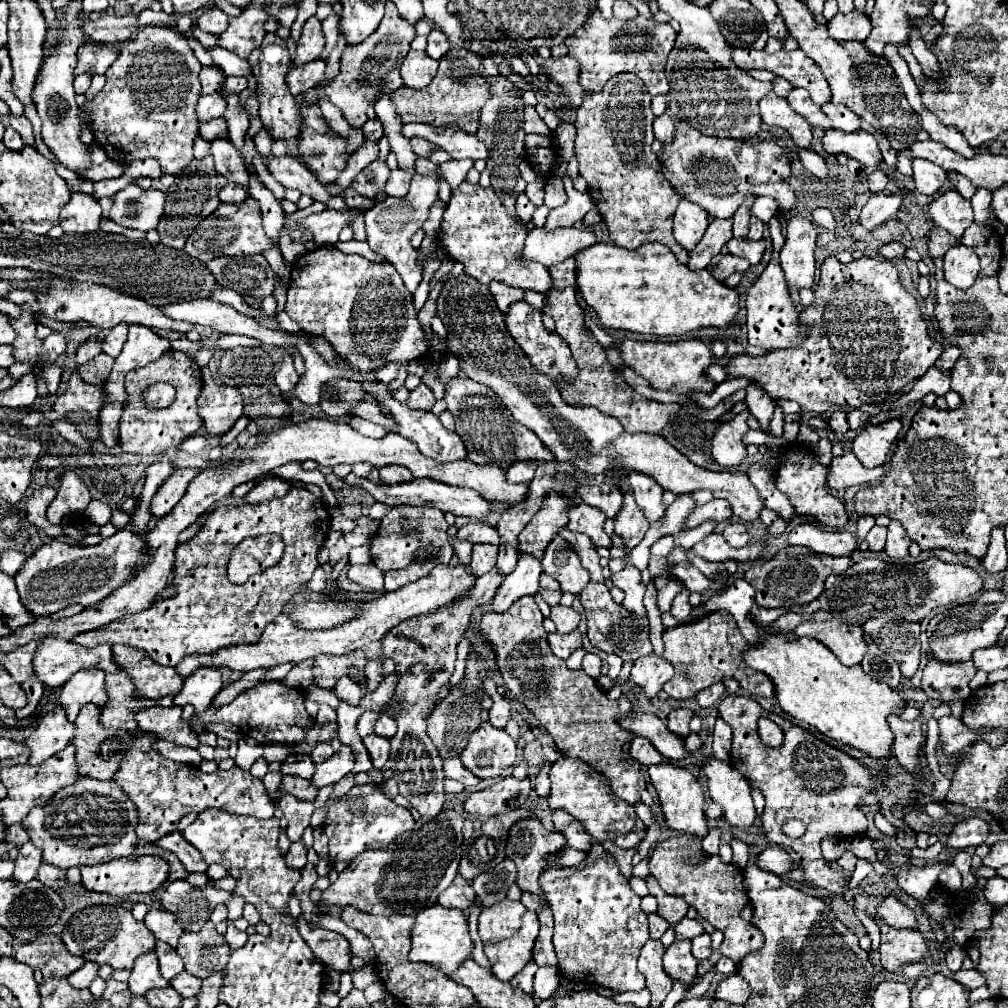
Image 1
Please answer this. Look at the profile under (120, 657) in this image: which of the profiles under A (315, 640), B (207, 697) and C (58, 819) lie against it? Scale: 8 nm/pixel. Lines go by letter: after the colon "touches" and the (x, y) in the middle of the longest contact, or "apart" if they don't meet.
A: touches (177, 673)
B: touches (180, 688)
C: apart

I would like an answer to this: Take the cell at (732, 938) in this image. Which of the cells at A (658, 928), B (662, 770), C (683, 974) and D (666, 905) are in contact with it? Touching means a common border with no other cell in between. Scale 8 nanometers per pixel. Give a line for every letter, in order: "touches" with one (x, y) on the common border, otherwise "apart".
A: apart
B: touches (692, 836)
C: apart
D: touches (669, 893)

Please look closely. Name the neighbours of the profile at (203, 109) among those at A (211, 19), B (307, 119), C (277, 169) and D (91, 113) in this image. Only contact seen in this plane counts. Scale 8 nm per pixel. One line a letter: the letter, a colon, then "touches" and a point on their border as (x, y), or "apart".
A: apart
B: apart
C: apart
D: touches (196, 106)

